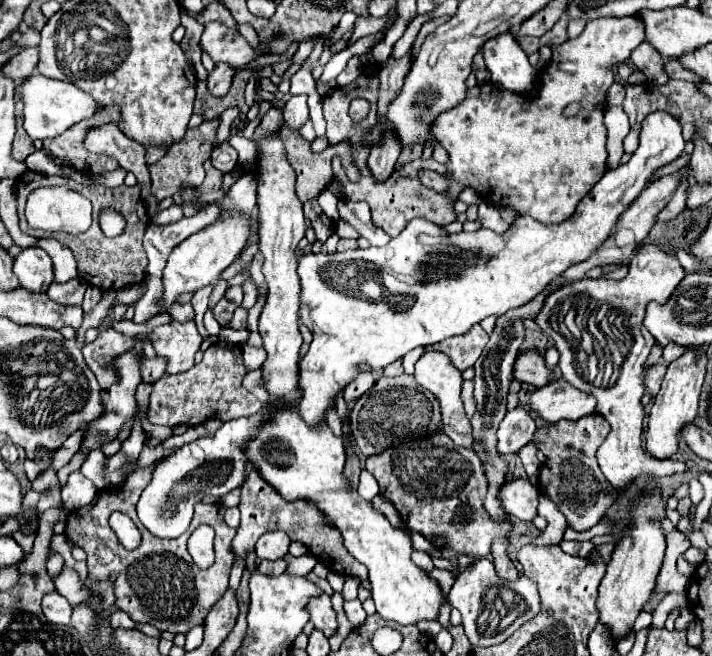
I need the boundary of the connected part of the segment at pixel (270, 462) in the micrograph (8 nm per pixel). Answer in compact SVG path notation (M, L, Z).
M269 135L259 143L261 161L257 163L259 181L259 249L265 257L263 275L267 281L267 303L259 317L259 335L267 359L261 365L265 389L269 393L267 405L271 407L269 419L259 427L255 439L243 445L247 463L285 499L305 499L321 511L335 529L341 531L345 549L369 569L371 593L377 613L399 625L415 625L421 619L437 619L439 605L445 601L437 581L429 579L411 561L411 539L399 527L393 527L385 515L373 509L343 475L345 449L343 439L335 437L327 425L309 427L297 413L295 403L301 399L299 391L299 275L297 275L297 245L305 237L303 205L295 195L295 173L287 163L283 141Z

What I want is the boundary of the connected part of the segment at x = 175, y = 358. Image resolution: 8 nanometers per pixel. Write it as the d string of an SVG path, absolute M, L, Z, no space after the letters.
M171 321L153 329L151 345L157 357L167 361L165 373L183 373L193 367L193 357L201 347L201 335L195 321Z

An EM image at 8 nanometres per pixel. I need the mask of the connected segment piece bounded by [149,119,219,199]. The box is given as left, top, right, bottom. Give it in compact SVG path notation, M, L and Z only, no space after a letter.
M219 119L215 121L205 121L201 127L195 129L187 129L183 139L173 143L167 151L167 155L163 159L159 159L155 165L149 167L151 171L151 179L153 179L153 193L157 195L157 199L165 199L165 197L173 197L175 193L179 193L181 189L187 187L199 187L205 179L205 169L203 163L211 157L211 143L215 139L215 131L219 127Z

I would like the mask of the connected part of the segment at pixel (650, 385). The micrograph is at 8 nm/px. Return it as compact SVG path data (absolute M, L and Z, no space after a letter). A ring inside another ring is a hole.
M657 363L655 367L647 367L647 369L645 369L645 391L657 395L657 391L661 388L666 370L667 366L661 363Z

